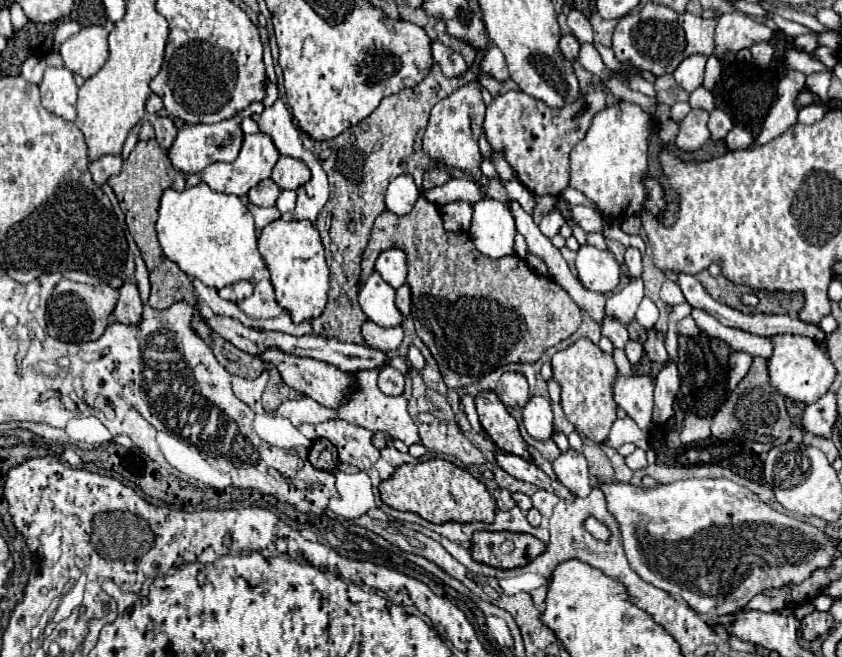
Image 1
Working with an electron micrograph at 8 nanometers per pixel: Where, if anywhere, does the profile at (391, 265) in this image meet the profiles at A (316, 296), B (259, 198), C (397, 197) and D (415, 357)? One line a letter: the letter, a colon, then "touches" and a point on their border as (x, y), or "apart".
A: apart
B: apart
C: apart
D: apart

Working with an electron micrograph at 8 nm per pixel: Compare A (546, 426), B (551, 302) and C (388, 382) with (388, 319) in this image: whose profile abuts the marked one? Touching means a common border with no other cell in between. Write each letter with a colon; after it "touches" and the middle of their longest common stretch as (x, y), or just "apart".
A: apart
B: touches (366, 279)
C: apart

